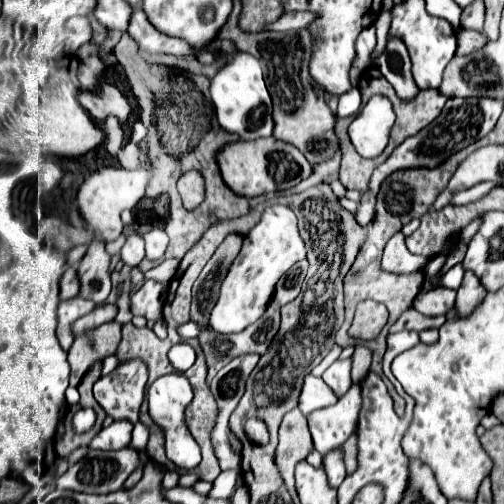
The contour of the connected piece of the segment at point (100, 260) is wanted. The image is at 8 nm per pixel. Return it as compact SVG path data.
M92 242L88 246L86 256L78 266L80 276L80 296L94 300L96 304L104 304L112 284L110 284L110 254L104 250L104 244Z

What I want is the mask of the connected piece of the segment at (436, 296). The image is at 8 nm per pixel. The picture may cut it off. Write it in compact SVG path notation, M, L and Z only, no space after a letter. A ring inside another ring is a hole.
M438 286L426 294L420 294L414 300L414 308L426 316L440 316L454 306L454 298L456 298L456 290Z

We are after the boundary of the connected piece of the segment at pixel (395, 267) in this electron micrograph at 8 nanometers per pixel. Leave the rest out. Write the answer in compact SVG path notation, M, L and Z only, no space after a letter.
M396 232L388 240L388 244L384 248L384 256L382 256L384 268L394 272L394 274L412 274L412 272L424 270L428 258L410 254L410 250L404 244L404 240L406 240L406 236L402 232Z

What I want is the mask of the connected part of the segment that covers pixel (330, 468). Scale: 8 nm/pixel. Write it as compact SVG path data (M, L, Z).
M340 450L328 452L324 456L324 472L326 472L328 482L330 482L332 488L338 488L342 484L342 480L346 478L346 470L344 470L344 462L342 462Z

